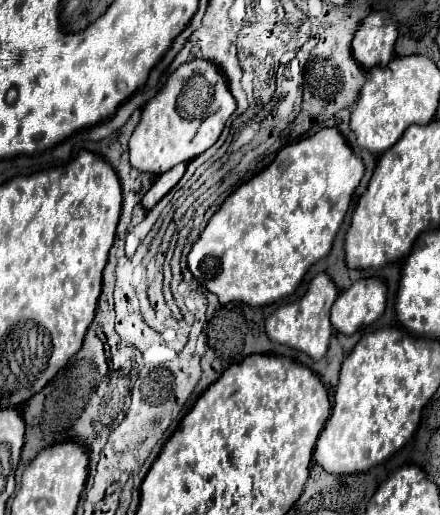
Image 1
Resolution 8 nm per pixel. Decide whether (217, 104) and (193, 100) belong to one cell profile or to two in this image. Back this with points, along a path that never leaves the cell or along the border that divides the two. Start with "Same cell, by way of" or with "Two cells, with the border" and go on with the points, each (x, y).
Same cell, by way of (203, 109)

